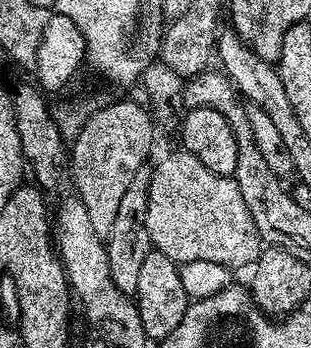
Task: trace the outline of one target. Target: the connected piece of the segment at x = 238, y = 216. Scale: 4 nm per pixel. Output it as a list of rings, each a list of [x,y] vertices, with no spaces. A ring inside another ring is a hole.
[[[185,151],[177,152],[168,154],[158,166],[153,166],[150,175],[146,230],[151,246],[157,252],[168,255],[168,259],[179,263],[192,259],[208,259],[208,263],[220,263],[232,271],[238,271],[241,265],[253,266],[264,248],[264,242],[259,237],[256,223],[248,211],[248,203],[244,203],[244,195],[240,195],[238,184],[233,177],[208,171],[208,167],[204,167],[204,163],[196,159],[196,155]]]

